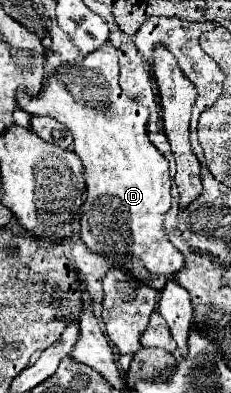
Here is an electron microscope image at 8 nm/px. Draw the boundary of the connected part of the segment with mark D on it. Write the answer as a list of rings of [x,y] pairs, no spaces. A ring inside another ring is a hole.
[[[107,40],[101,48],[87,54],[81,62],[65,64],[57,68],[51,76],[43,94],[39,98],[29,98],[19,92],[19,108],[29,112],[31,116],[51,116],[67,126],[73,134],[75,154],[83,162],[83,178],[87,186],[87,200],[83,204],[81,216],[81,240],[89,246],[91,252],[107,258],[107,260],[123,260],[123,258],[139,258],[149,278],[153,276],[173,276],[185,268],[185,256],[167,240],[163,220],[171,208],[171,178],[169,178],[169,162],[147,138],[147,120],[149,110],[145,106],[135,104],[117,84],[119,64],[117,50]]]

